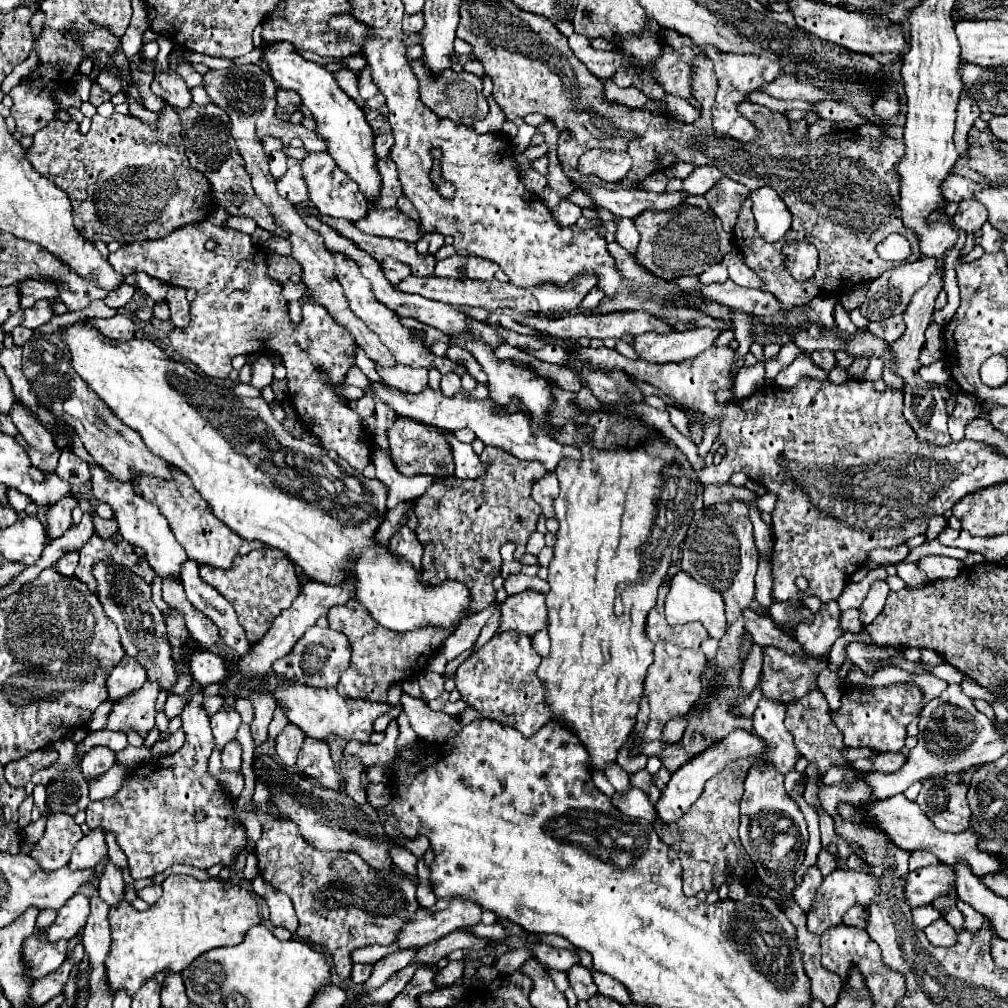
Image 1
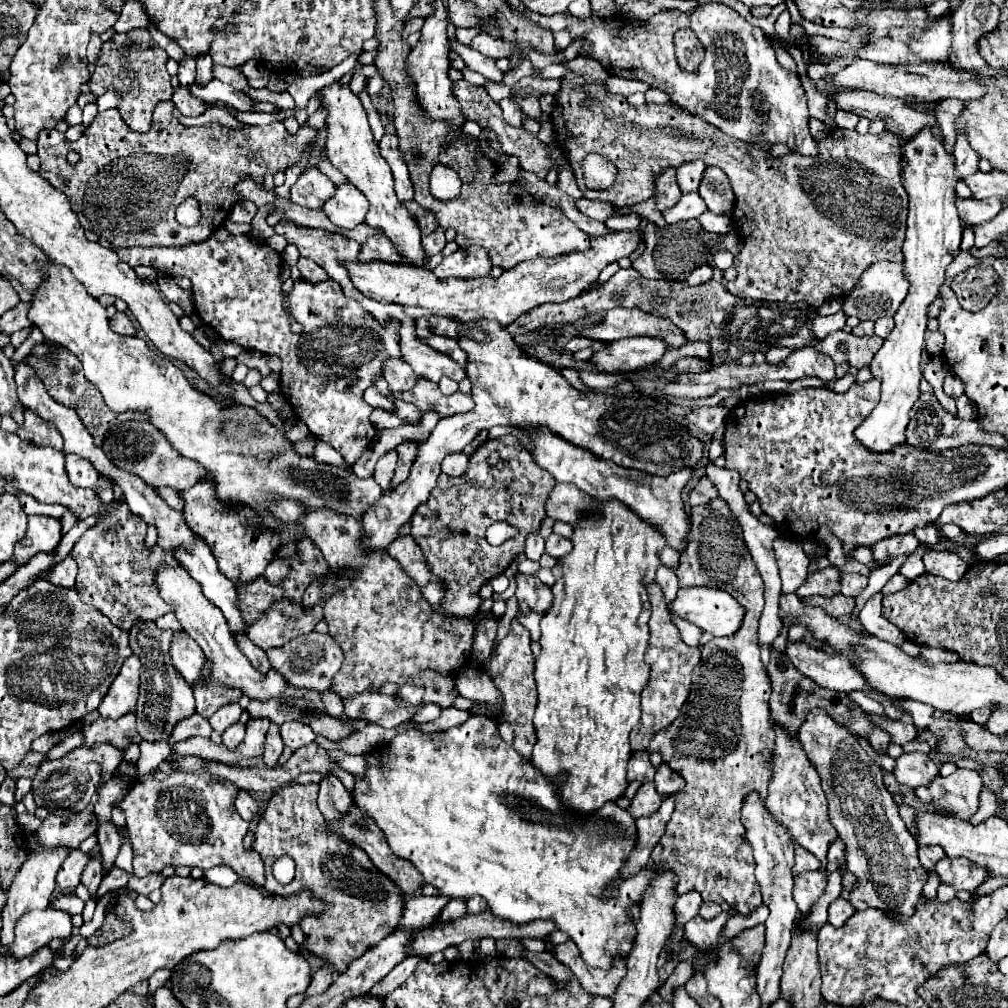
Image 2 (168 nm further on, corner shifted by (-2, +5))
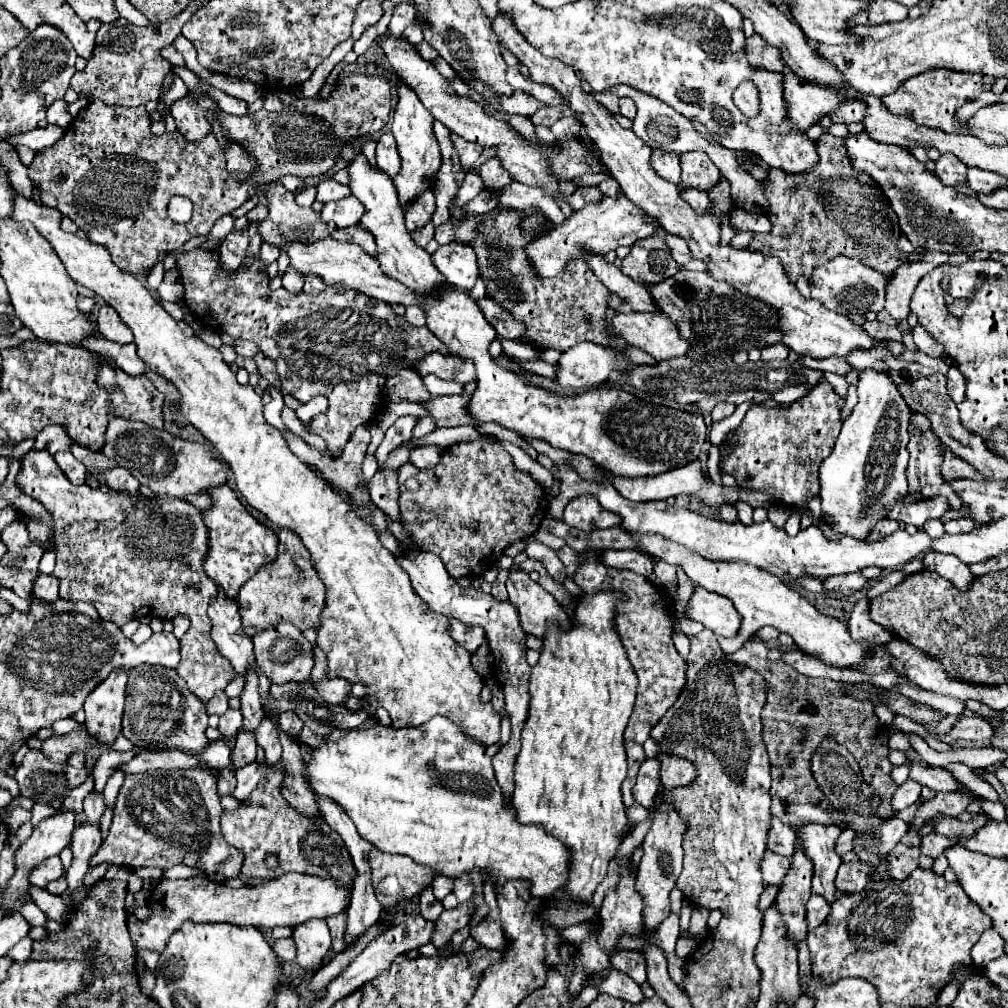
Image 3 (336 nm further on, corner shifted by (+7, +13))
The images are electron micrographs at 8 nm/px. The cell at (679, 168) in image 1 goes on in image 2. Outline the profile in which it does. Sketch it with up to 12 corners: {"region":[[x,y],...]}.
{"region":[[670,167],[656,181],[658,211],[678,203],[676,169]]}

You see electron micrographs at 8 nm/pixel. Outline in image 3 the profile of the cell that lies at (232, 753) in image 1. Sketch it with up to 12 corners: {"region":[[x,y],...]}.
{"region":[[227,709],[221,715],[219,731],[229,741],[243,723],[239,709]]}

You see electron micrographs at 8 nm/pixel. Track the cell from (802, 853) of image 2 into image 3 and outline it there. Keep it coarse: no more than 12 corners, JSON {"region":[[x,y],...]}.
{"region":[[773,817],[767,849],[791,857],[795,853],[795,829]]}

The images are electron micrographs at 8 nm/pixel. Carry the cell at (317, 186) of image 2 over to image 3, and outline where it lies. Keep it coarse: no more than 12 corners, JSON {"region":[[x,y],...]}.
{"region":[[333,179],[317,185],[317,201],[337,201],[351,195],[351,189]]}

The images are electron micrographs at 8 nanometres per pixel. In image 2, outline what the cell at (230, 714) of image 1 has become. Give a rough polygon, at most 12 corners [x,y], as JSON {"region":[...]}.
{"region":[[232,703],[218,709],[208,721],[216,733],[224,733],[242,715]]}

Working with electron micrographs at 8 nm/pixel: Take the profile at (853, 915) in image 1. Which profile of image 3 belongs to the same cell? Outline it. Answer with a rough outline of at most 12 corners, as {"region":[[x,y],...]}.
{"region":[[819,895],[807,901],[807,927],[819,927],[829,915],[827,901]]}

